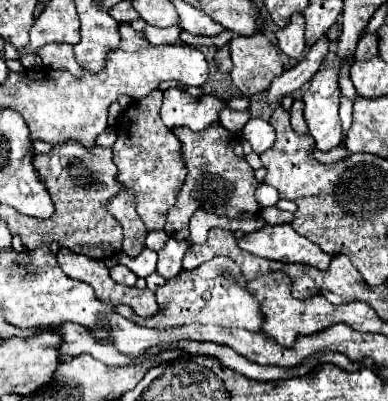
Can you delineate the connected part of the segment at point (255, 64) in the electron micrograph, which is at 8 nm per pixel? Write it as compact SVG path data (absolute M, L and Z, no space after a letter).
M263 33L253 37L235 35L229 47L235 65L231 81L245 97L267 91L271 81L285 71L279 49L275 49L275 43L271 43Z

